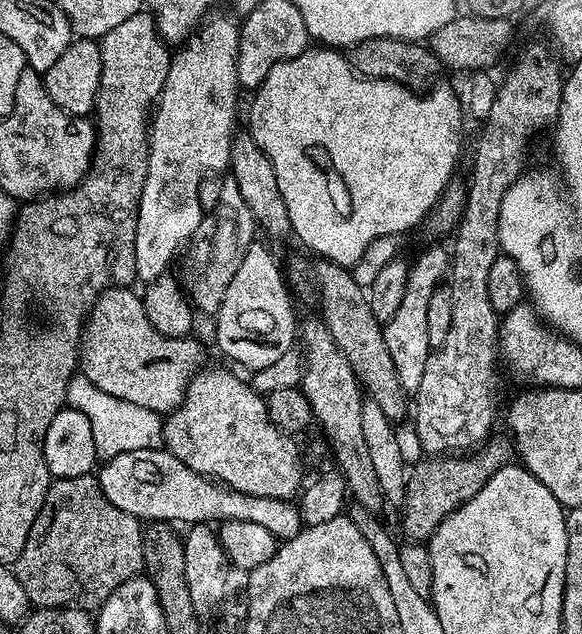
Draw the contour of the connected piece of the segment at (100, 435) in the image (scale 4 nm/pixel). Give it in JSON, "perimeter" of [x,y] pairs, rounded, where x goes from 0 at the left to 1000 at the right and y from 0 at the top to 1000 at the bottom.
{"perimeter":[[[129,593],[124,598],[113,620],[113,640],[144,650],[144,656],[151,656],[170,724],[198,722],[206,719],[206,713],[268,710],[280,702],[280,655],[254,644],[241,644],[241,637],[220,637],[220,631],[199,631],[199,625],[172,618],[172,612],[165,612],[165,606],[158,606],[148,596]]]}

